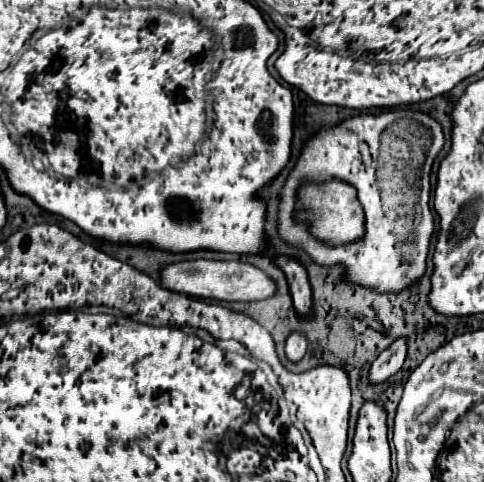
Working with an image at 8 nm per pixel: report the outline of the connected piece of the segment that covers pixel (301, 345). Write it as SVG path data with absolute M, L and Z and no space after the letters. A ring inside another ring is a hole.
M291 334L287 338L287 344L285 344L285 354L291 362L299 362L303 356L305 356L305 350L307 350L307 340L299 334Z

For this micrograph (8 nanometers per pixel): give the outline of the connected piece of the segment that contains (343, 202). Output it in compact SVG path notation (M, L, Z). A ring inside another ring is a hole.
M331 178L319 184L303 182L297 190L293 218L299 224L301 222L307 224L311 236L315 236L319 242L325 242L329 246L359 242L365 236L365 214L363 214L363 206L357 200L357 190L355 186L339 178Z

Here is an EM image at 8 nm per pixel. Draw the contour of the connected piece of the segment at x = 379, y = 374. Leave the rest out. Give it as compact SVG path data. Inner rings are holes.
M399 338L397 342L393 342L385 352L381 352L381 354L377 356L377 360L371 364L369 374L367 374L369 382L371 382L373 386L387 382L387 380L403 366L405 352L407 352L407 344L403 342L403 338Z

